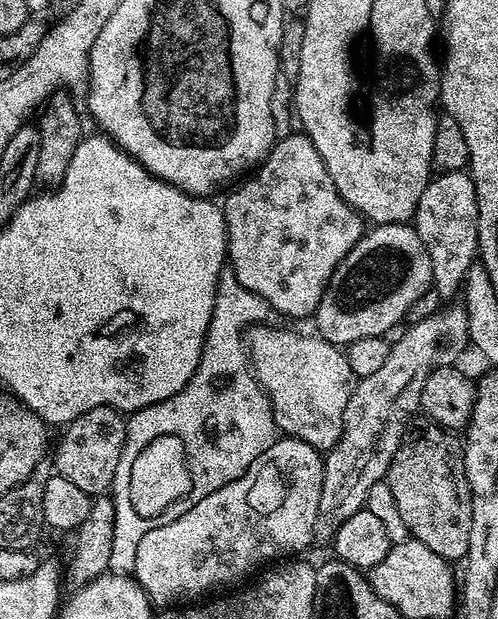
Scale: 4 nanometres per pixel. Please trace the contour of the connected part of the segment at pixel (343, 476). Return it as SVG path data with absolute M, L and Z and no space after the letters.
M452 302L441 307L430 318L422 319L406 328L406 332L391 343L386 361L377 372L361 377L354 385L350 398L343 410L343 432L335 446L325 453L324 472L321 497L318 502L318 518L315 519L313 535L320 541L329 541L336 535L337 528L346 522L351 515L365 509L368 502L370 487L387 477L393 454L403 444L406 433L404 430L408 418L418 412L421 402L422 386L426 378L438 368L453 367L456 361L469 347L467 313L461 303Z

